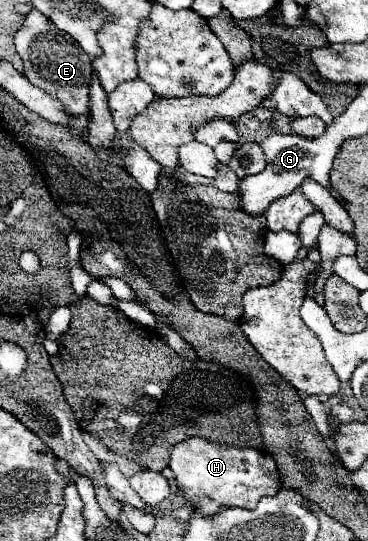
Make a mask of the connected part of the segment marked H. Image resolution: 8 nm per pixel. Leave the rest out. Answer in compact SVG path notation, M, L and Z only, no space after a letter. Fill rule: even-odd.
M190 438L176 448L172 448L170 468L176 478L178 490L190 502L192 508L204 514L216 514L222 508L240 506L240 508L256 508L260 498L278 494L280 478L276 470L276 462L270 454L254 448L234 448L210 444L204 438Z

